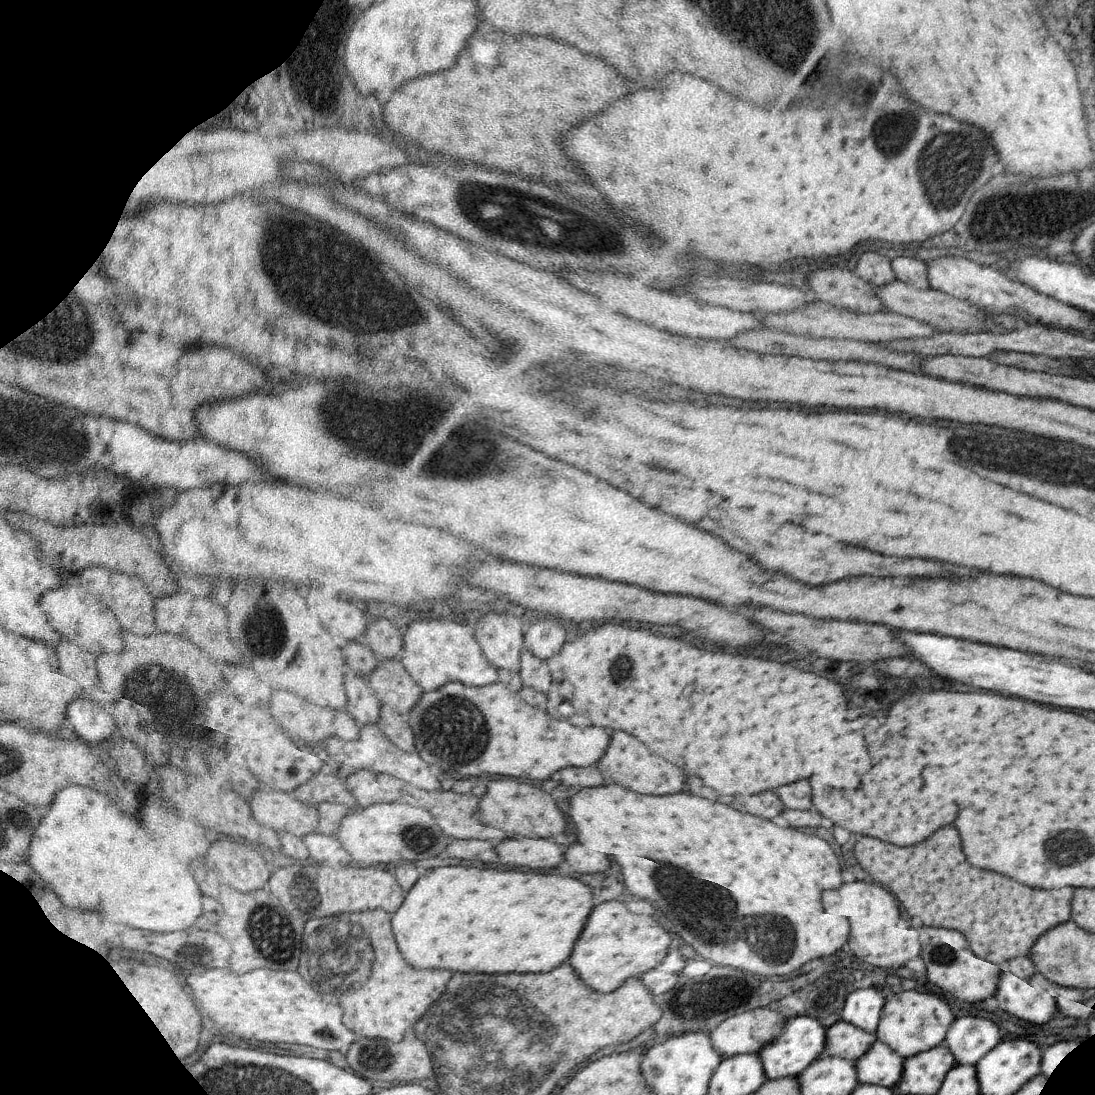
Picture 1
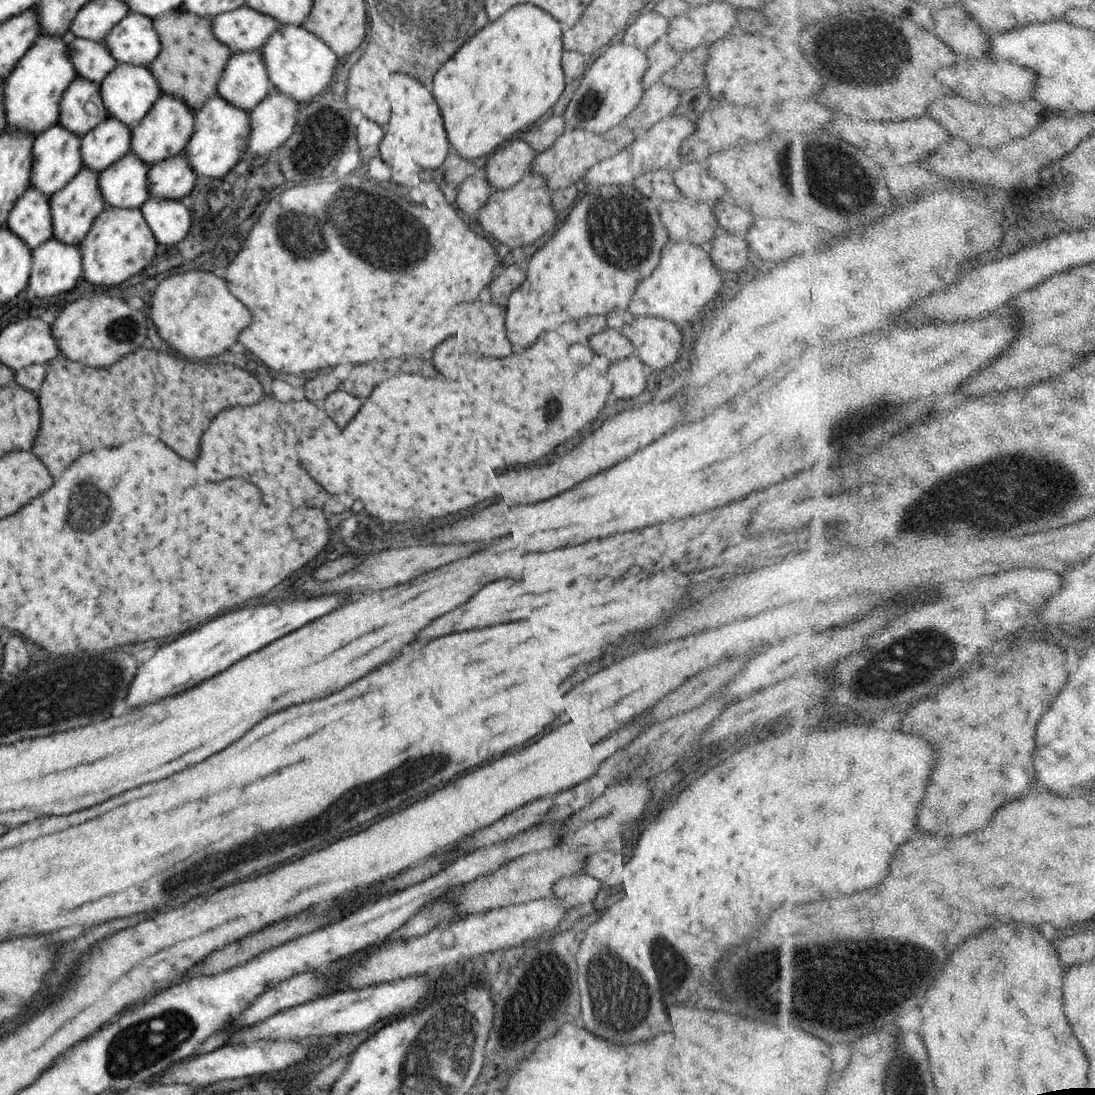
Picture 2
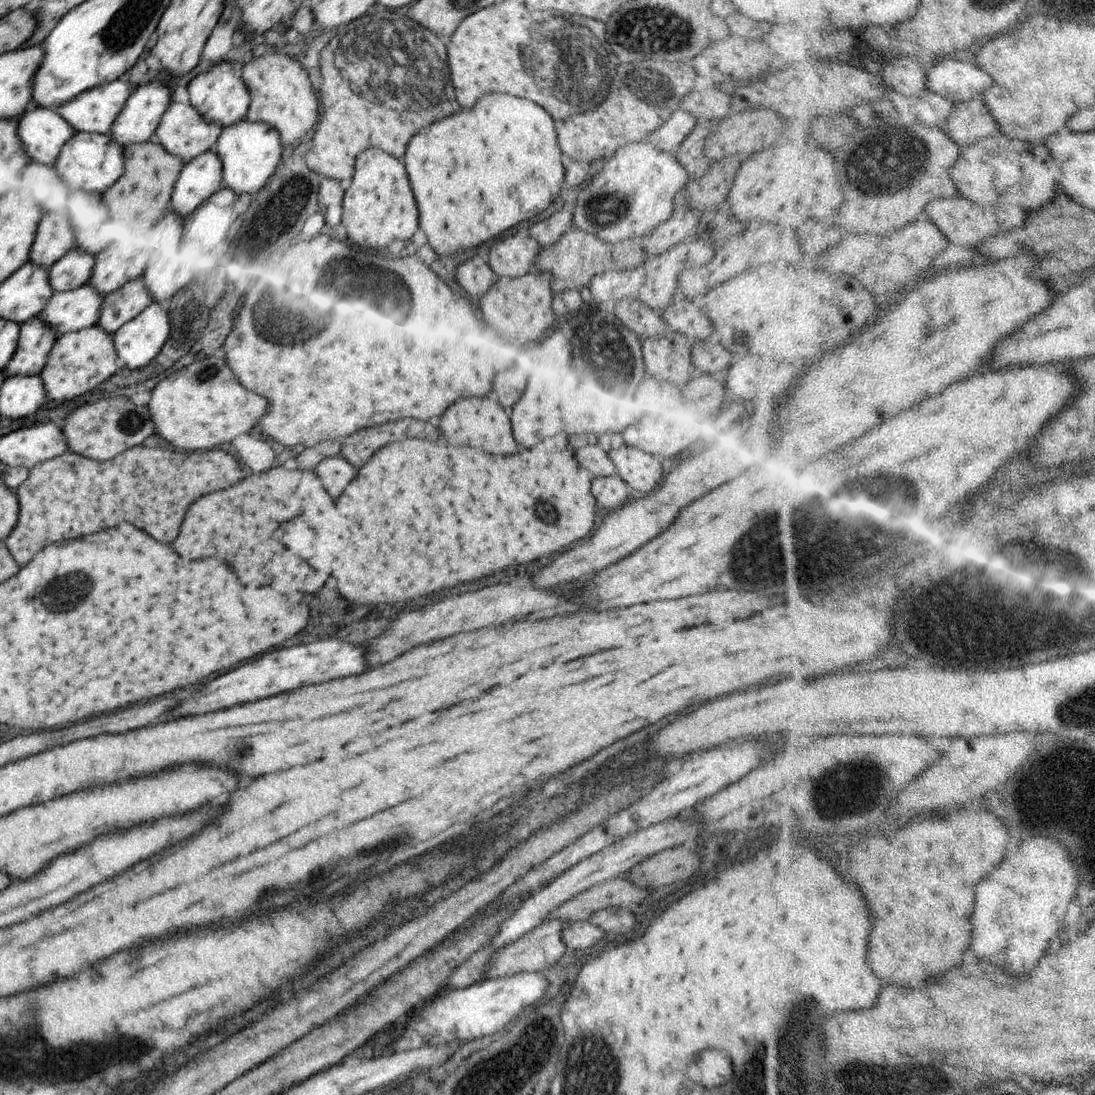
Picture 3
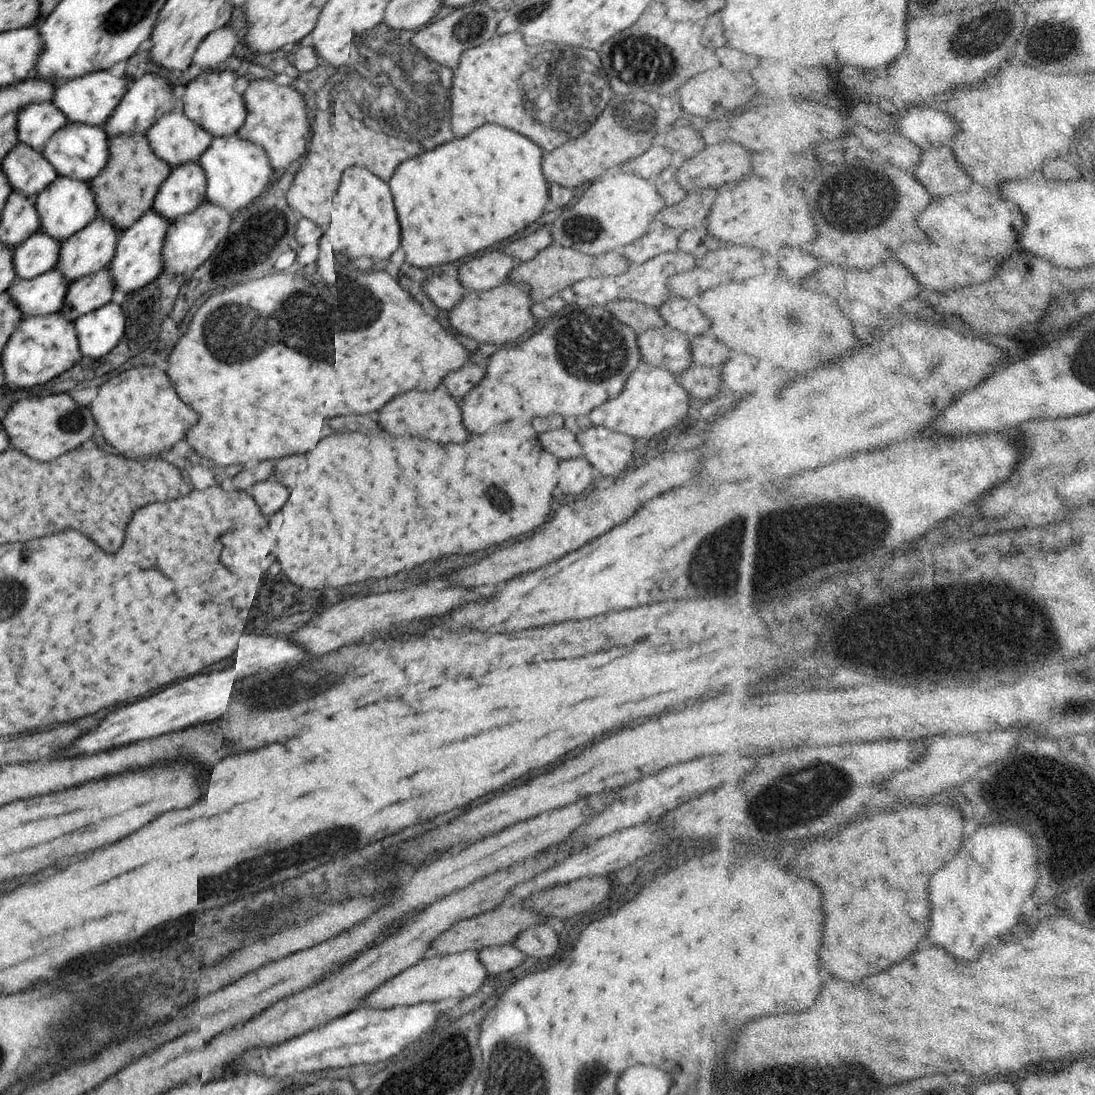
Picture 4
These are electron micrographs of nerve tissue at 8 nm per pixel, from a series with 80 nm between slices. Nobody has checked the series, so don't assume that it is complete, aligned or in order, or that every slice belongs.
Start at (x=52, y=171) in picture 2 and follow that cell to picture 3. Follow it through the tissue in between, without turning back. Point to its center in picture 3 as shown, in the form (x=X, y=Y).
(x=23, y=297)

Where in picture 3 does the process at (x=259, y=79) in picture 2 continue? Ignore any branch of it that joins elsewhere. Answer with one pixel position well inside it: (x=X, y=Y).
(x=199, y=179)

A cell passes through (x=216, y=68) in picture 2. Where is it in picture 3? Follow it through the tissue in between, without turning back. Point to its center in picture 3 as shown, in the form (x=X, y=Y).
(x=139, y=199)

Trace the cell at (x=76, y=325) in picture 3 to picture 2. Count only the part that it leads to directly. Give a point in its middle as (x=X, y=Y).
(x=126, y=185)

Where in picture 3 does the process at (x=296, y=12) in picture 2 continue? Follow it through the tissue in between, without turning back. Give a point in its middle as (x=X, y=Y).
(x=219, y=93)

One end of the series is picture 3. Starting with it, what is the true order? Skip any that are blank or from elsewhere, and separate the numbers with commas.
3, 4, 1, 2

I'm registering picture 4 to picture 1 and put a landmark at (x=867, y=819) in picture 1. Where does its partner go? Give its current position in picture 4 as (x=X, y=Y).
(x=188, y=510)

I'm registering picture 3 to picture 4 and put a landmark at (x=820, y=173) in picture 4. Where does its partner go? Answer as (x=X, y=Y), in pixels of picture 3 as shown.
(x=841, y=136)

